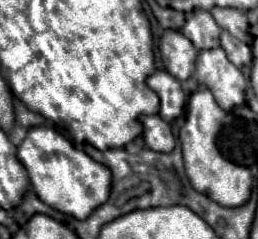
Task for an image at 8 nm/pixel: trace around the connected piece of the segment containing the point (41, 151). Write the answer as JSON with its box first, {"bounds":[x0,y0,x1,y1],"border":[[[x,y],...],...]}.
{"bounds":[17,127,111,219],"border":[[[31,127],[27,137],[17,149],[17,159],[25,165],[31,185],[37,197],[75,219],[87,219],[93,209],[103,205],[109,197],[111,189],[111,171],[91,159],[87,153],[77,151],[71,141],[67,141],[61,133],[49,127]]]}

